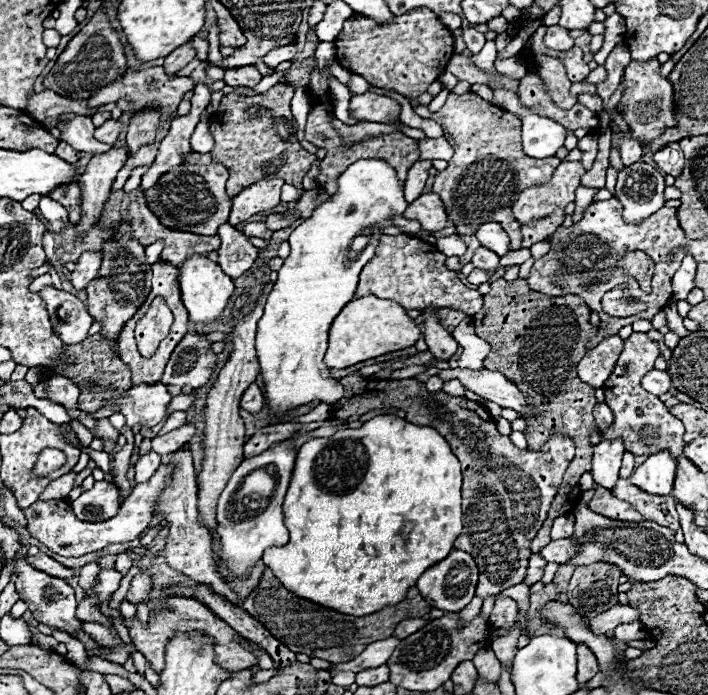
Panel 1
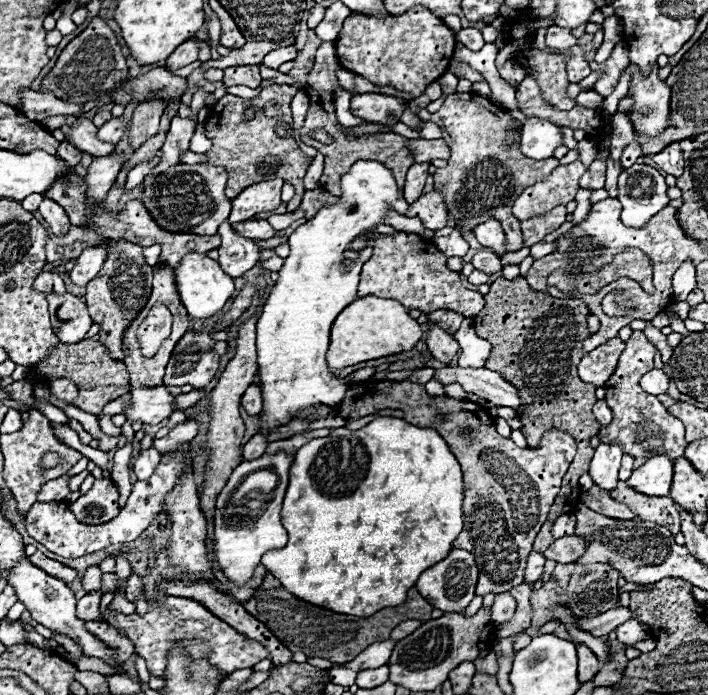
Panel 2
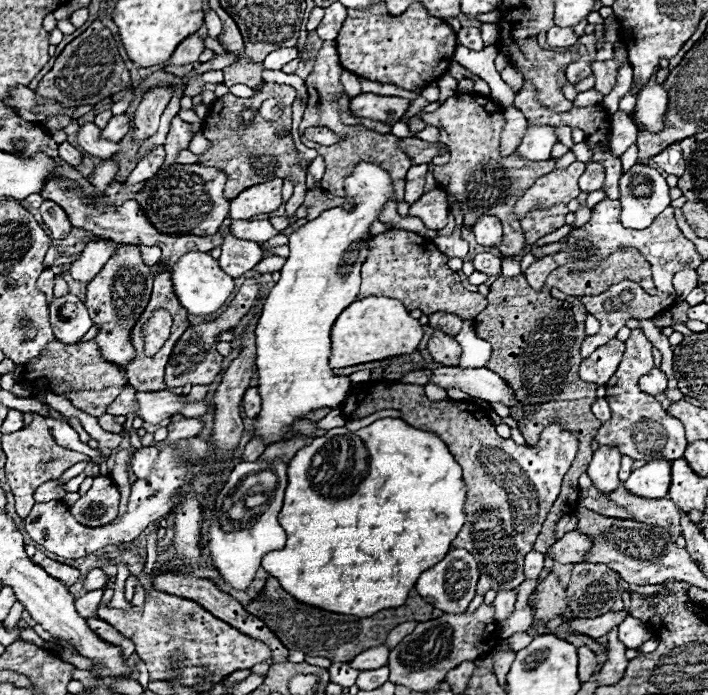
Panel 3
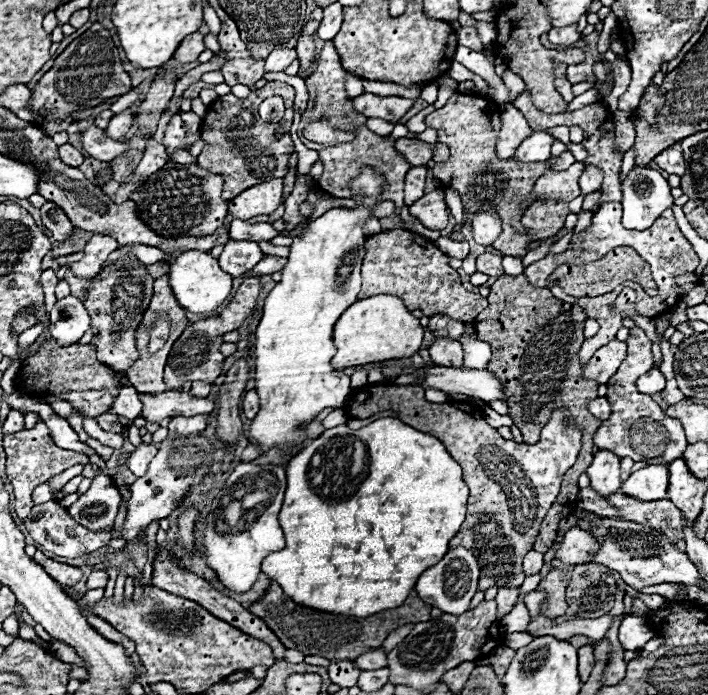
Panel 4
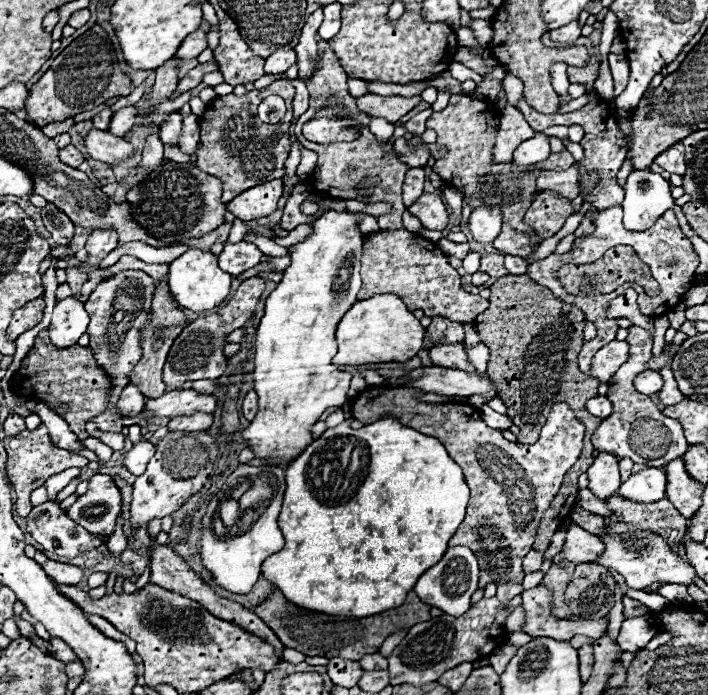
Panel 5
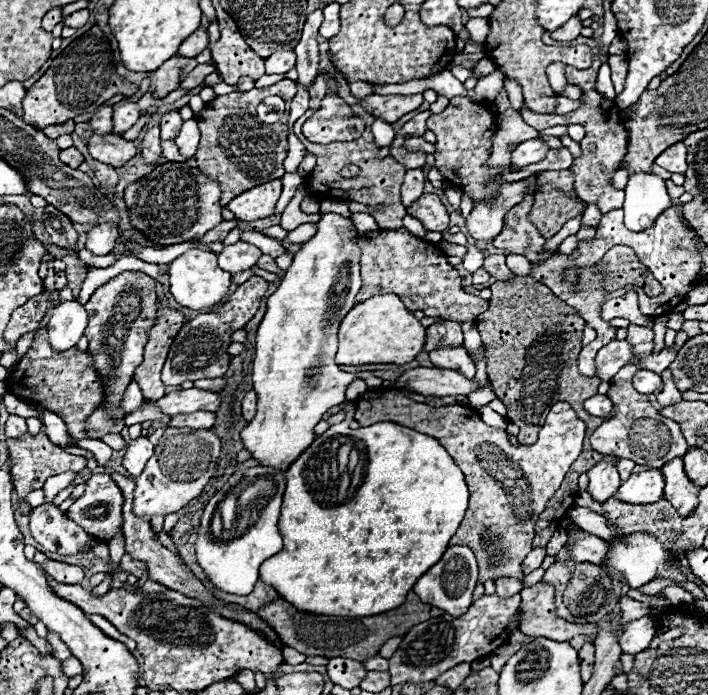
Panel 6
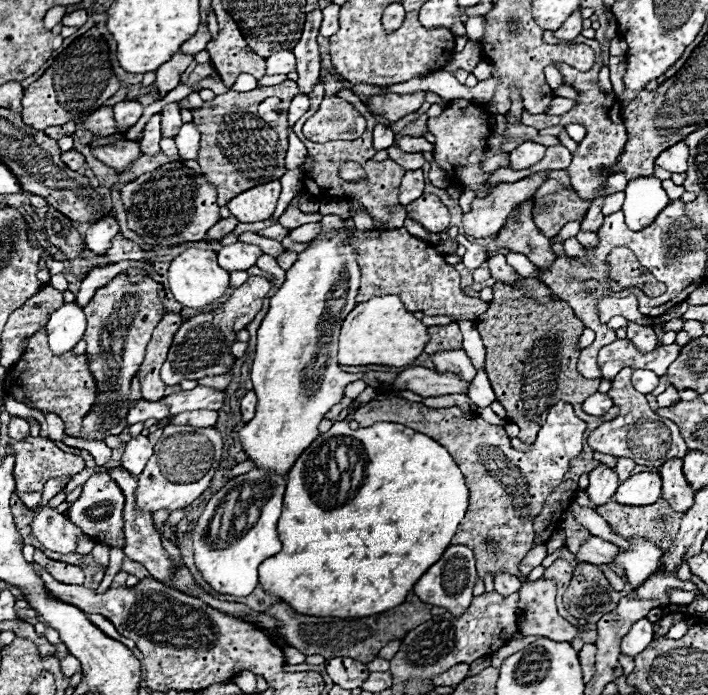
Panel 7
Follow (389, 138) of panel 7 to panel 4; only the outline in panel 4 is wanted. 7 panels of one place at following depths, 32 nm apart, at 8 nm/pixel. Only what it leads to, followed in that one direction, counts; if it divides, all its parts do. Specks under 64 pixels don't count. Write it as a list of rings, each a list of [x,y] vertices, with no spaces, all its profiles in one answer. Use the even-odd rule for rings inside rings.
[[[368,118],[365,125],[368,129],[382,137],[391,135],[394,128],[394,124],[379,118]]]

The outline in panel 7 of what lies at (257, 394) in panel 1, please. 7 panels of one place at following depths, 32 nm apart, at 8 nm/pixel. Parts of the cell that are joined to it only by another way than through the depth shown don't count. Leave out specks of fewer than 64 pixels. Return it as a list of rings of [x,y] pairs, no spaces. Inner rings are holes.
[[[250,390],[250,392],[246,392],[246,396],[242,398],[242,420],[244,420],[244,422],[252,420],[254,408],[256,408],[256,394]]]

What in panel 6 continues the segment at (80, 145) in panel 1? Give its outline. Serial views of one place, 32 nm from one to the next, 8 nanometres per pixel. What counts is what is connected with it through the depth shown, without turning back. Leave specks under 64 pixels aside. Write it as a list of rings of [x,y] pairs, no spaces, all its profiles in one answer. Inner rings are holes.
[[[92,134],[90,142],[88,142],[88,150],[92,154],[92,158],[108,164],[108,166],[114,166],[114,168],[122,168],[128,160],[132,160],[138,150],[136,150],[136,144],[130,142],[130,140],[124,140],[116,134]]]

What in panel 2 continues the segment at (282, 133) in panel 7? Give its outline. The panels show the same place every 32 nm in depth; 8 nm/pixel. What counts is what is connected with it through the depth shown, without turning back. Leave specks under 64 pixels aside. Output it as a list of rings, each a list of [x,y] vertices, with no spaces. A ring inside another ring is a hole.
[[[270,84],[254,98],[238,98],[238,96],[226,94],[212,108],[206,120],[206,136],[214,142],[212,142],[212,148],[206,152],[206,158],[208,158],[206,164],[222,166],[228,172],[228,184],[226,184],[228,198],[236,198],[244,188],[252,186],[254,182],[282,178],[292,184],[298,184],[296,196],[288,202],[288,212],[294,212],[300,206],[300,200],[304,196],[304,176],[308,168],[308,158],[304,156],[302,150],[298,150],[292,138],[290,102],[294,98],[294,92],[296,92],[294,86]],[[268,100],[276,100],[276,104],[282,106],[280,116],[266,118],[262,114],[262,106]]]

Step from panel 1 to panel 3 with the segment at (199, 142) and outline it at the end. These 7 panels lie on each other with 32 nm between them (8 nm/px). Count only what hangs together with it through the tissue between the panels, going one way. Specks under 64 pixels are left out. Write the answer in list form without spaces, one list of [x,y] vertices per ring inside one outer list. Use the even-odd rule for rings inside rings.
[[[202,129],[193,137],[193,139],[190,142],[189,150],[196,154],[202,154],[202,152],[205,152],[207,148],[210,146],[210,142],[204,138],[204,135],[202,134]]]

